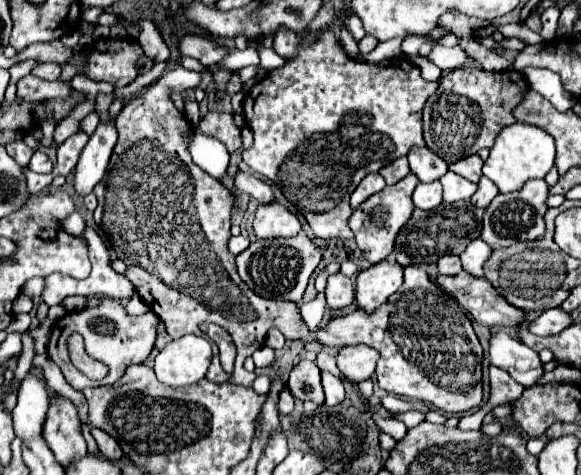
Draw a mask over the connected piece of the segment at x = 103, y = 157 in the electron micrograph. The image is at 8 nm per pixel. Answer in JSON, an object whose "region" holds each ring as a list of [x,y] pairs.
{"region":[[[114,100],[110,104],[110,118],[108,122],[100,122],[94,134],[90,136],[88,144],[84,146],[80,160],[76,164],[76,174],[74,174],[74,188],[78,194],[86,196],[92,192],[92,188],[102,180],[110,154],[116,146],[118,132],[116,132],[116,116],[122,110],[122,102]]]}

